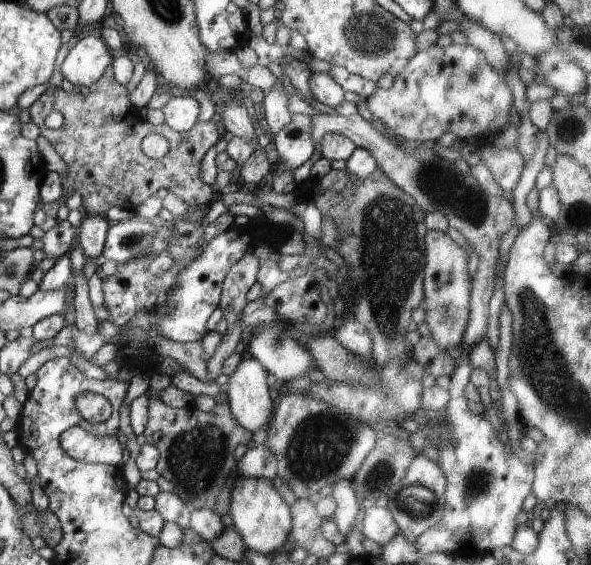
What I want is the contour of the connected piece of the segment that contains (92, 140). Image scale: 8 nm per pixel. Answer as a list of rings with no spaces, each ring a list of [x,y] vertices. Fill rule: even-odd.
[[[111,67],[90,87],[76,86],[72,91],[65,91],[50,86],[28,111],[41,135],[50,141],[68,166],[67,178],[62,181],[64,196],[59,200],[63,209],[72,191],[82,196],[86,215],[106,214],[116,205],[134,211],[162,187],[186,201],[192,210],[209,205],[217,197],[217,189],[200,178],[204,155],[220,141],[216,123],[212,120],[198,121],[192,129],[182,133],[175,132],[165,123],[151,124],[136,113],[126,86],[115,77]],[[52,111],[58,111],[64,117],[58,129],[44,124],[44,119]],[[152,132],[162,134],[169,141],[168,153],[159,160],[146,157],[140,147],[144,136]]]

